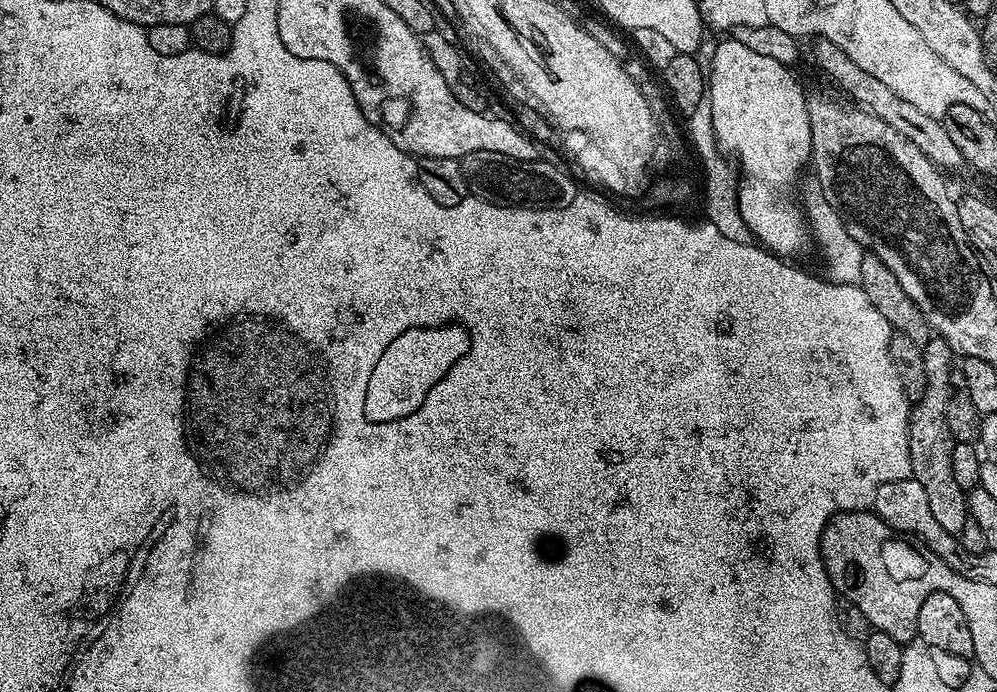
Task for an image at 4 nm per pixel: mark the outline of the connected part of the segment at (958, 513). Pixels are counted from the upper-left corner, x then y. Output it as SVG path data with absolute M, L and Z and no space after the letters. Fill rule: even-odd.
M939 338L929 339L923 345L924 365L926 366L926 390L919 400L911 405L908 414L908 445L910 446L911 479L922 482L926 490L926 502L930 502L930 514L942 530L959 537L962 526L970 519L968 514L968 497L954 479L954 470L950 470L950 454L954 454L954 439L950 426L946 422L946 406L953 383L952 359L954 353L946 341Z

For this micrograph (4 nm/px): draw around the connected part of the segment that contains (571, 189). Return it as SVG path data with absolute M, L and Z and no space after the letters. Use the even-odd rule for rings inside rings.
M474 150L459 157L468 191L477 200L504 204L508 208L565 208L578 195L578 188L563 167L555 168L545 158L523 160L494 154L494 150Z

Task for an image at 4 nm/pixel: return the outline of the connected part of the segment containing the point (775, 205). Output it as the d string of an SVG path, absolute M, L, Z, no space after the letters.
M725 38L715 45L710 57L712 69L706 72L706 103L710 106L712 125L716 142L721 153L732 151L740 159L739 167L753 180L748 189L743 189L739 201L740 217L744 227L763 247L777 254L800 252L810 244L810 224L803 207L792 201L788 187L800 176L804 167L809 167L812 159L812 135L810 134L810 114L808 96L800 89L798 81L792 77L793 69L787 64L774 62L762 54L742 46L742 42Z

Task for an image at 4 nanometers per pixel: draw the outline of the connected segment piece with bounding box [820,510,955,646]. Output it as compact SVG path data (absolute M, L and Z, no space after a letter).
M871 510L838 513L828 521L820 539L820 553L828 576L832 579L833 588L843 599L852 600L854 606L862 610L862 614L866 614L875 631L890 634L890 638L894 638L901 646L909 640L917 639L918 610L924 599L948 588L948 580L952 580L955 573L953 568L946 566L946 562L941 560L928 564L929 557L920 556L921 549L915 543L907 544L904 540L907 539L893 532L892 527Z

